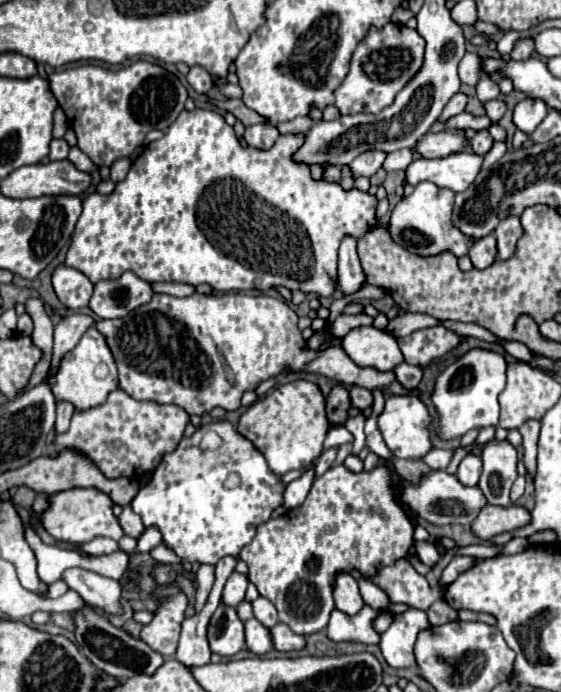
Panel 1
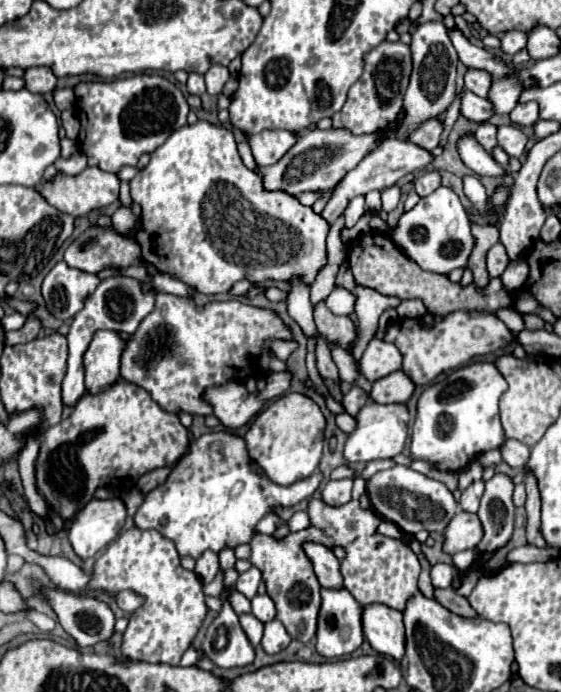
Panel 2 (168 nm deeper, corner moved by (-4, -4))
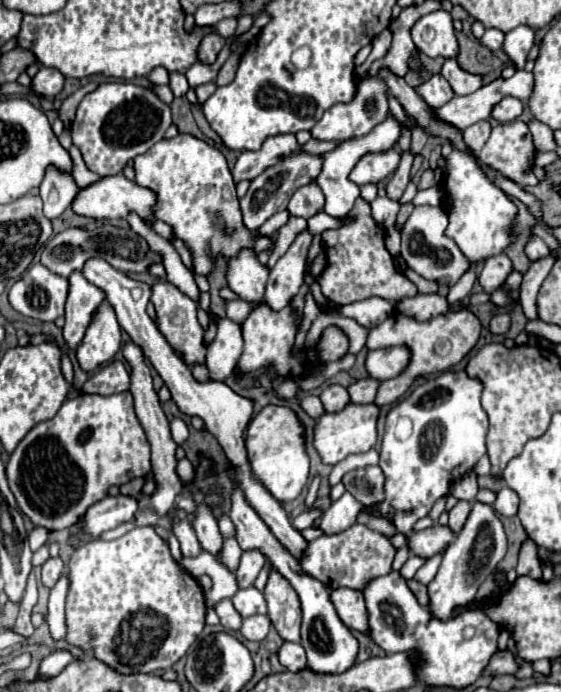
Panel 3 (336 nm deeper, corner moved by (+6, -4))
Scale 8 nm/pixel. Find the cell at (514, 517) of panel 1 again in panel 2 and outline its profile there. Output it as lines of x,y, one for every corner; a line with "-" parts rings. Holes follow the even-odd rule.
459,510
443,532
443,552
455,554
461,550
469,550
483,536
483,528
479,526
477,514
467,514

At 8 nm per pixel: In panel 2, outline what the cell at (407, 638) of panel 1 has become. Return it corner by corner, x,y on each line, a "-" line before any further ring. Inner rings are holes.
367,604
361,612
363,634
383,656
393,660
403,658
403,620
401,612
385,604

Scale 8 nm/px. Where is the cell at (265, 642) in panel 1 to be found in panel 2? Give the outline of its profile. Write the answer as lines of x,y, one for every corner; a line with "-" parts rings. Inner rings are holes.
239,614
239,622
241,622
241,628
245,630
249,642
253,646
257,646
263,636
263,624
253,614

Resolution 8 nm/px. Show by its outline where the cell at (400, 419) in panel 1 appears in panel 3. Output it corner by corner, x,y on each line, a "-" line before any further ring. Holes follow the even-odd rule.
347,404
341,412
323,414
315,426
315,448
321,454
325,464
337,464
349,454
369,452
377,444
377,418
379,406
377,404

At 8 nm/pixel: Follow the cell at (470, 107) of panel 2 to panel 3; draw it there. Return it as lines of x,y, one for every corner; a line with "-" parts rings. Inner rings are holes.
431,74
427,80
421,82
417,92
431,108
445,106
445,102
449,102
449,98
455,96
449,82
445,82
445,78
441,78
441,74

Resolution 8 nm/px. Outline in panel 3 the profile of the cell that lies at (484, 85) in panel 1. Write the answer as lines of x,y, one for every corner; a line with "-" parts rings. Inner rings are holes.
455,58
445,60
441,76
451,84
453,92
459,94
459,96
475,92
477,88
481,88
481,84
483,84
483,80
485,80
485,76
481,76
481,74
471,74
471,72
467,72
467,70
463,70
463,68
457,64

